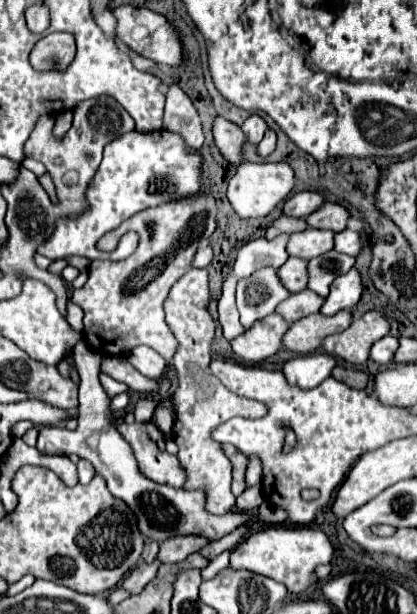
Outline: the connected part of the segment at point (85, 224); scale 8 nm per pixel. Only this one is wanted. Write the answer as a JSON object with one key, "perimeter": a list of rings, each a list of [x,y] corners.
{"perimeter":[[[137,130],[125,133],[104,148],[104,157],[88,188],[90,208],[74,220],[58,220],[54,234],[48,238],[38,254],[50,260],[68,256],[86,256],[90,260],[124,260],[126,254],[100,252],[96,240],[118,228],[124,220],[152,206],[160,206],[174,200],[184,200],[202,194],[204,156],[200,150],[192,150],[184,138],[170,130],[154,130],[142,133]]]}

